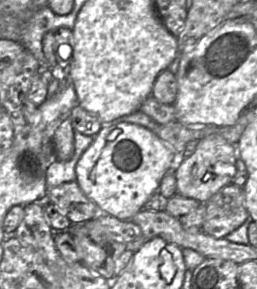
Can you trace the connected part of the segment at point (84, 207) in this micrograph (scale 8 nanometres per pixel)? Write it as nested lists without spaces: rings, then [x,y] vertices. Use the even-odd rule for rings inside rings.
[[[77,181],[66,182],[50,189],[48,197],[73,224],[96,218],[98,206],[83,193]]]

